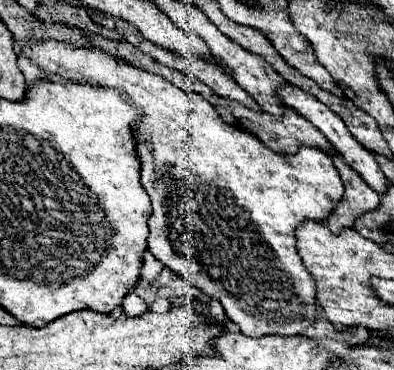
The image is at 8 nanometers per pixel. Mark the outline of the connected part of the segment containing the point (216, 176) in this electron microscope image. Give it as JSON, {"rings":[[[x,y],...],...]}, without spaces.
{"rings":[[[28,38],[20,42],[18,52],[48,74],[112,86],[136,102],[142,112],[140,122],[132,126],[140,160],[140,182],[154,208],[148,218],[148,250],[166,268],[208,292],[208,296],[218,298],[226,316],[248,336],[296,336],[306,332],[316,318],[316,290],[296,252],[294,230],[304,218],[326,220],[340,194],[344,194],[340,174],[326,152],[312,146],[300,146],[296,154],[268,150],[254,134],[224,122],[216,108],[200,94],[186,92],[164,80],[164,76],[136,68],[102,48],[76,48],[72,42]]]}

